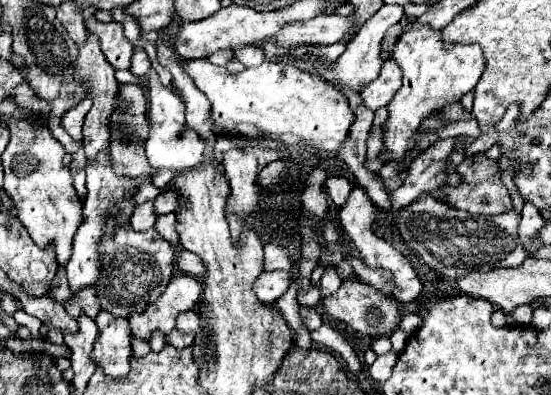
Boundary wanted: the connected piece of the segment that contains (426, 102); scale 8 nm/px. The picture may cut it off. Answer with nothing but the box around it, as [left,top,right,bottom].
[381,26,485,170]

